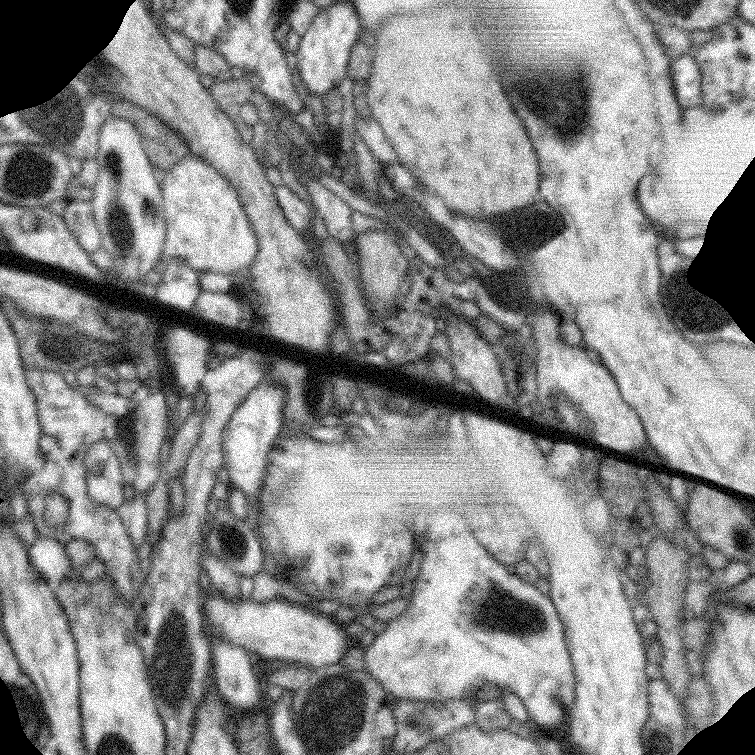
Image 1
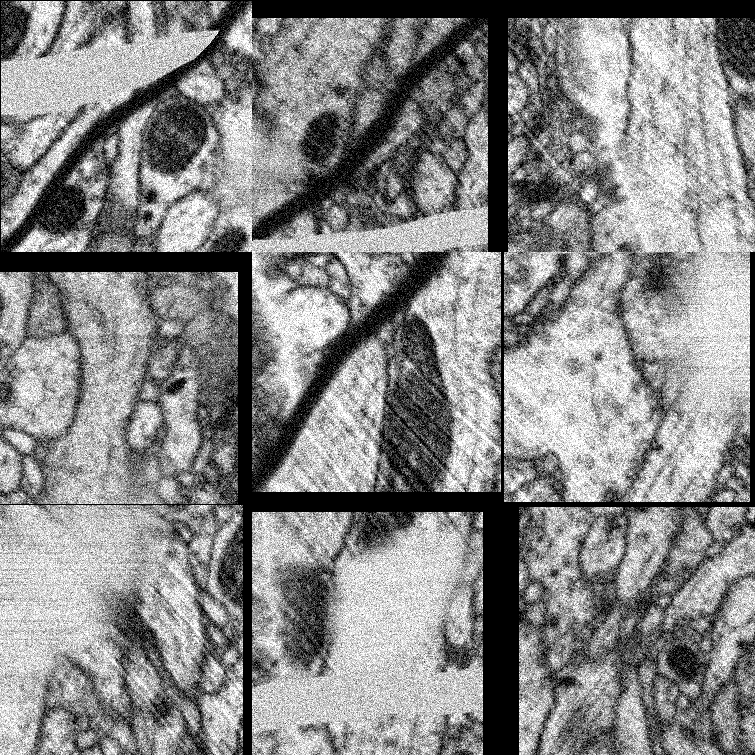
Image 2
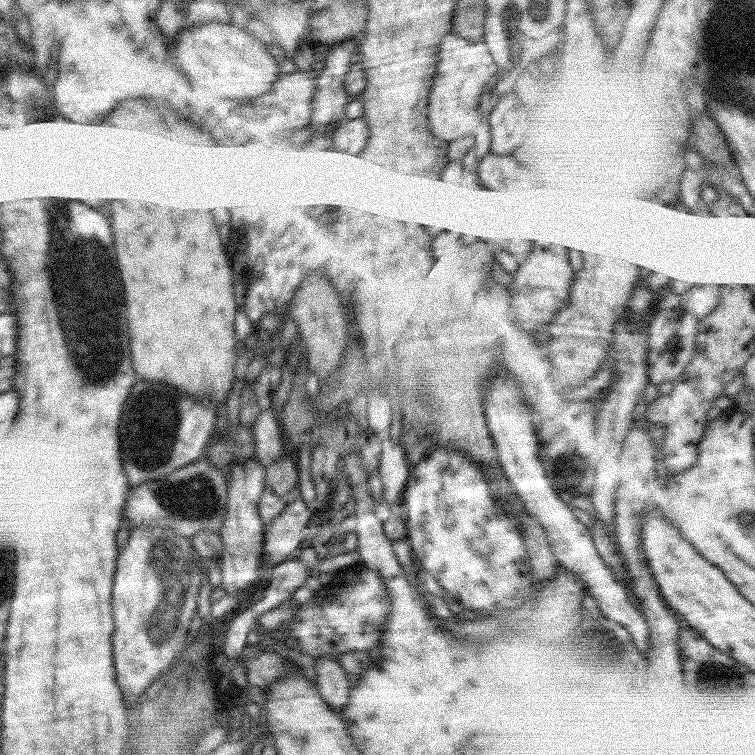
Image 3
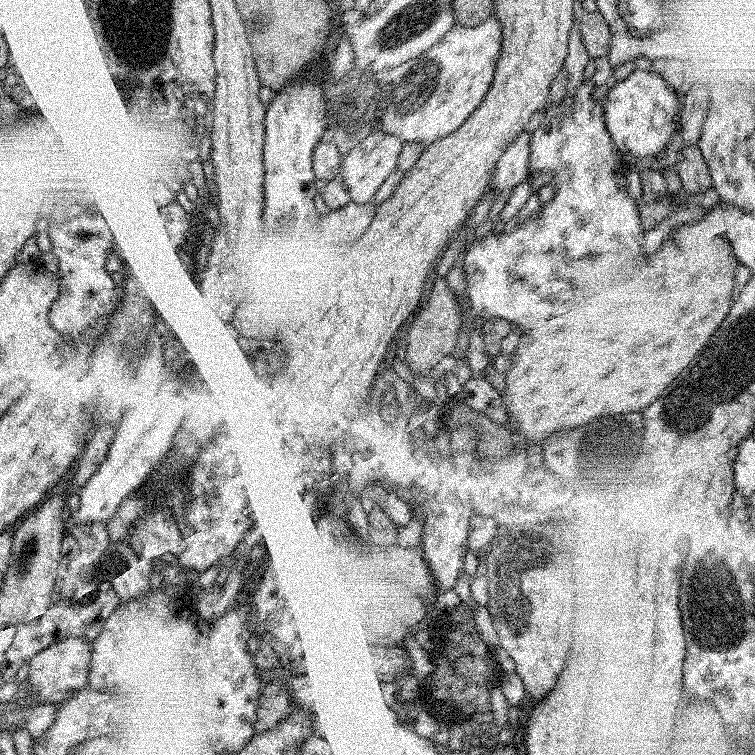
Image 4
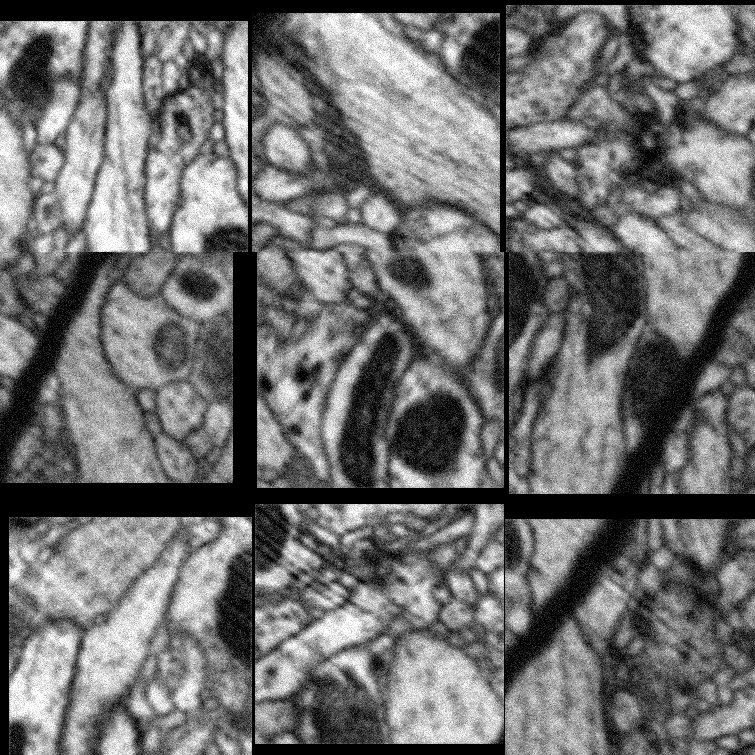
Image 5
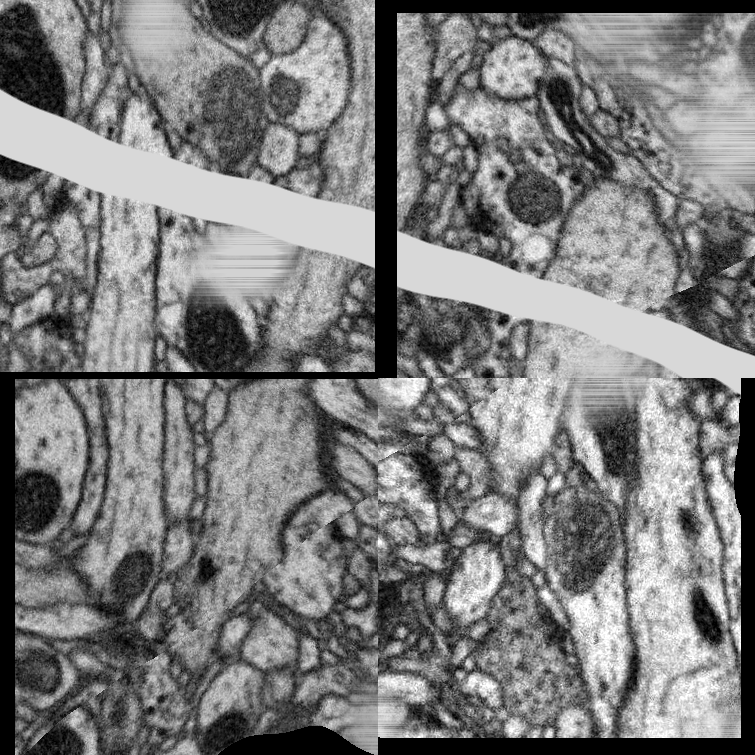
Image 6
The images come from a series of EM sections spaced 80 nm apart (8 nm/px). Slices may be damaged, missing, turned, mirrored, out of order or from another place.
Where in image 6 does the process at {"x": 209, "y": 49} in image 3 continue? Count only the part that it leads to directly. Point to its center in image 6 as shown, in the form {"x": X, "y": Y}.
{"x": 513, "y": 69}

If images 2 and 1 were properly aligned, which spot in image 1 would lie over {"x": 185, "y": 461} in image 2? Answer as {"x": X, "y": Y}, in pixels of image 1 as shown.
{"x": 342, "y": 214}

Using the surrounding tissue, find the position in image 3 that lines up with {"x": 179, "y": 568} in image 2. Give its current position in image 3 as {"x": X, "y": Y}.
{"x": 578, "y": 3}

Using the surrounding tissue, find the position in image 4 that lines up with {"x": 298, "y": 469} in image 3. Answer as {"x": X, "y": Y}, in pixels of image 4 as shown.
{"x": 439, "y": 440}

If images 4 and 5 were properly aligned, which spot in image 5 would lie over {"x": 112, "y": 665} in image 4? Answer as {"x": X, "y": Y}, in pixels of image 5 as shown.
{"x": 737, "y": 182}

